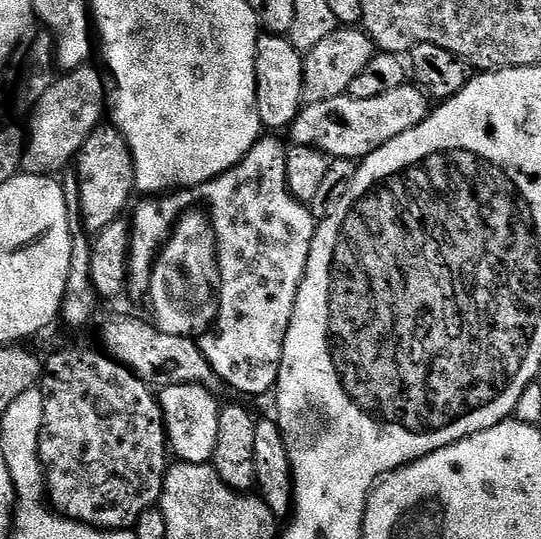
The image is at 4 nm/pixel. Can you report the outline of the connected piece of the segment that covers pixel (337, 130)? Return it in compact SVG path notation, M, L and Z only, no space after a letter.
M405 84L378 96L378 100L358 100L351 96L305 105L290 127L292 142L320 150L332 160L363 160L379 146L402 136L424 121L430 113L430 99L419 86Z

